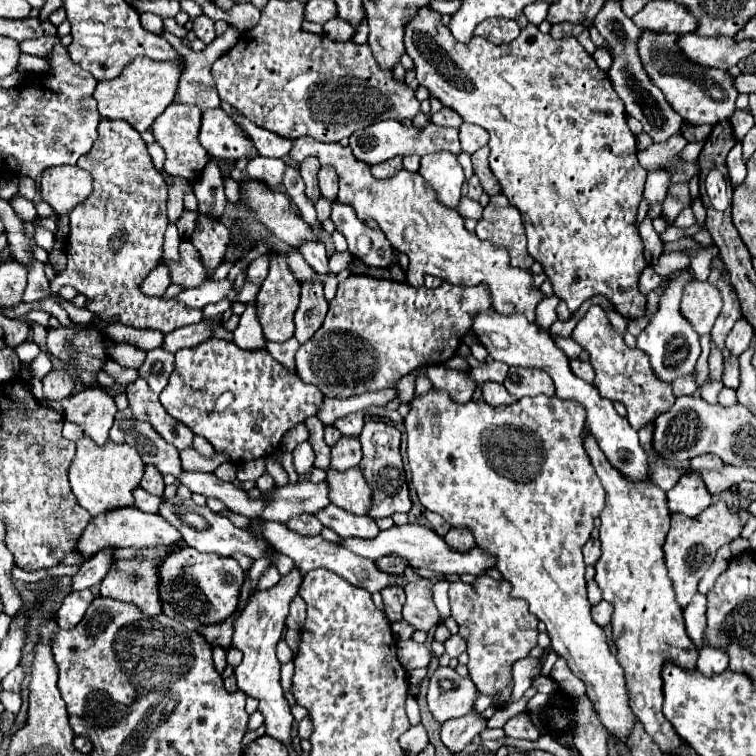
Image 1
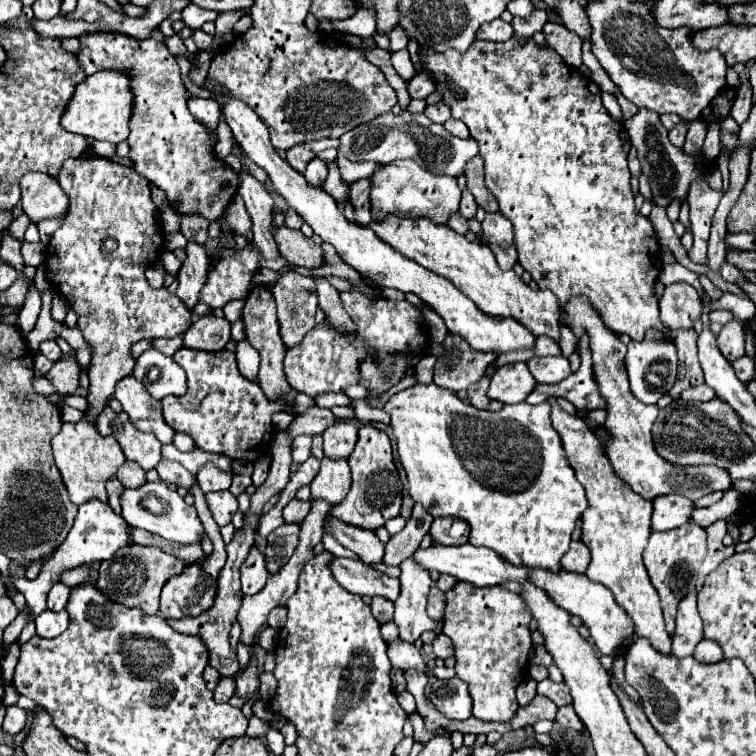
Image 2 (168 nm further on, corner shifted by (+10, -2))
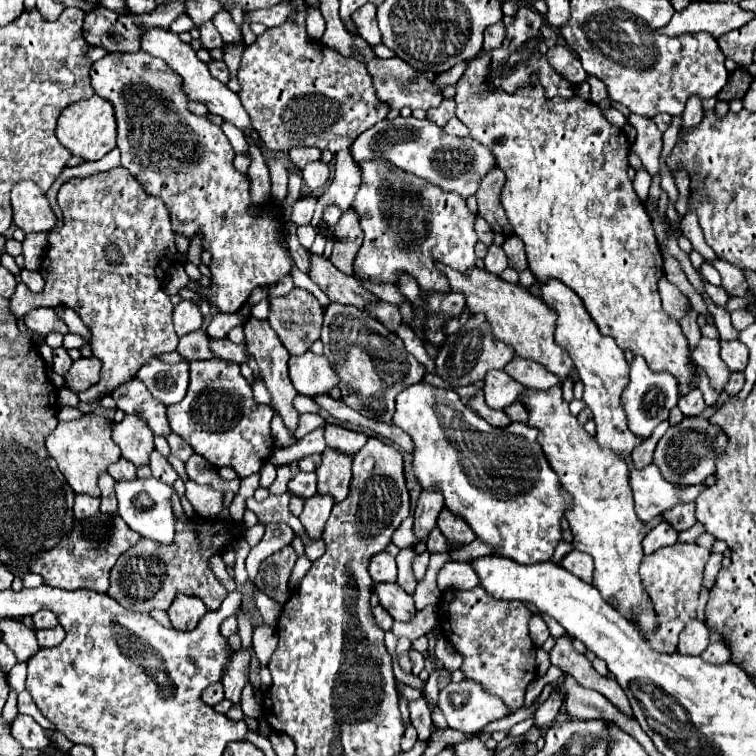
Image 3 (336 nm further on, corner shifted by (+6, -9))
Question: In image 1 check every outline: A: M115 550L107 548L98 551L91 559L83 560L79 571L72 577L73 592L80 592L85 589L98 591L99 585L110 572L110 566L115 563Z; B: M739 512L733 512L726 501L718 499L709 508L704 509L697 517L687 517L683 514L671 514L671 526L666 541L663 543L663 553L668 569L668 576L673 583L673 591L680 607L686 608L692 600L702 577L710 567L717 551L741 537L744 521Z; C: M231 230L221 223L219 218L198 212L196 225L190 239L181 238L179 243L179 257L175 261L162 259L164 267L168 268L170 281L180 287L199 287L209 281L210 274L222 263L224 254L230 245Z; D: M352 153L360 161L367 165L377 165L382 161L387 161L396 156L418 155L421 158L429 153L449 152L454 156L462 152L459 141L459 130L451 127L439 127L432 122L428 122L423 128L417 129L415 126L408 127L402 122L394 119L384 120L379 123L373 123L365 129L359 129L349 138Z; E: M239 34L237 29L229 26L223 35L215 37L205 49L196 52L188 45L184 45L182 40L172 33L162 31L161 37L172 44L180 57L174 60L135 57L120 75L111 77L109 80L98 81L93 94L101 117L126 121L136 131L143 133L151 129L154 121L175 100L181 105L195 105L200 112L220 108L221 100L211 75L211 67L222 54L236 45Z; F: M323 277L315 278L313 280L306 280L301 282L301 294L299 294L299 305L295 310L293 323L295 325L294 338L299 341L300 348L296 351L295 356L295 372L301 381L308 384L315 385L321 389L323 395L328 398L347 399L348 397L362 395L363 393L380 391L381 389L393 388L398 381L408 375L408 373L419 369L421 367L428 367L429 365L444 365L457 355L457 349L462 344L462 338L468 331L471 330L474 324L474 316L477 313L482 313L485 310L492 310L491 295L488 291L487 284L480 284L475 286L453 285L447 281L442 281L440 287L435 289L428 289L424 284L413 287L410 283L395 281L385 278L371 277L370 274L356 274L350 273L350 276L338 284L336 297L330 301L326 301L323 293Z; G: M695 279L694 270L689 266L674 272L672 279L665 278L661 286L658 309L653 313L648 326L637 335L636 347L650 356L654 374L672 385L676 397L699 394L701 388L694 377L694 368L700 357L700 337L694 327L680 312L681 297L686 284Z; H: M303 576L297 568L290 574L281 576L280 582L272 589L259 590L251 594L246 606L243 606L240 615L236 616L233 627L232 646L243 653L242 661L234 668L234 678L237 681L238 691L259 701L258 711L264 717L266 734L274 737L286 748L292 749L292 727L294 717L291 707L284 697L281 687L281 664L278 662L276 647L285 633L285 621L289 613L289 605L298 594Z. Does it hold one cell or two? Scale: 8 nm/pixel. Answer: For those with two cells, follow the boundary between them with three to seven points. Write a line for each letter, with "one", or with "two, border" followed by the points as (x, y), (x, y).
A: one
B: one
C: two, border (189, 239), (201, 256), (210, 273)
D: one
E: two, border (179, 57), (184, 63), (174, 94), (176, 99)
F: two, border (329, 303), (322, 324), (308, 340), (301, 344)
G: two, border (692, 373), (678, 376), (671, 384)
H: one

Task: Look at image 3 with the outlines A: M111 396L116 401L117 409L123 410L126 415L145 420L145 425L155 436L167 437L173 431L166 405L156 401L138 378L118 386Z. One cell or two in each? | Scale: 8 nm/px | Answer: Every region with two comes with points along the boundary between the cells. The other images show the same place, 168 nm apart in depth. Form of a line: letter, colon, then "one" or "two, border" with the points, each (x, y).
A: one

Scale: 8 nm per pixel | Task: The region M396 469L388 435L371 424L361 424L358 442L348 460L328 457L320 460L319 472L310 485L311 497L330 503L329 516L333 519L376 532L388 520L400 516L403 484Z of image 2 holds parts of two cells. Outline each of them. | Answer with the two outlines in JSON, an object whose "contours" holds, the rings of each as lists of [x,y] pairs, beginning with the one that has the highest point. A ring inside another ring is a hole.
{"contours":[[[[371,424],[359,425],[358,442],[348,457],[351,470],[351,486],[348,495],[331,506],[329,516],[352,527],[373,532],[385,525],[388,520],[399,517],[402,506],[402,481],[398,477],[392,443],[388,435]]],[[[323,457],[320,460],[319,472],[310,485],[311,497],[325,499],[331,506],[336,506],[348,495],[350,486],[351,470],[348,460]]]]}

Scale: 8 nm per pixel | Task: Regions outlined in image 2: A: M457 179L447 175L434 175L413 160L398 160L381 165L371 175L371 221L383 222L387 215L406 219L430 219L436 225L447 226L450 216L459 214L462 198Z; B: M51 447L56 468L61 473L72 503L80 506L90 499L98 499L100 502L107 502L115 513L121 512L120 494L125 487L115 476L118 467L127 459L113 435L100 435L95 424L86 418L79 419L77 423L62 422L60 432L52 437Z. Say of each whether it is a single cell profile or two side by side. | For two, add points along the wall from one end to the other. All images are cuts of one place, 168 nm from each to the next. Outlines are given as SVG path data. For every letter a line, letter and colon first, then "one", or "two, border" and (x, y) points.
A: one
B: two, border (114, 476), (106, 482), (107, 501)

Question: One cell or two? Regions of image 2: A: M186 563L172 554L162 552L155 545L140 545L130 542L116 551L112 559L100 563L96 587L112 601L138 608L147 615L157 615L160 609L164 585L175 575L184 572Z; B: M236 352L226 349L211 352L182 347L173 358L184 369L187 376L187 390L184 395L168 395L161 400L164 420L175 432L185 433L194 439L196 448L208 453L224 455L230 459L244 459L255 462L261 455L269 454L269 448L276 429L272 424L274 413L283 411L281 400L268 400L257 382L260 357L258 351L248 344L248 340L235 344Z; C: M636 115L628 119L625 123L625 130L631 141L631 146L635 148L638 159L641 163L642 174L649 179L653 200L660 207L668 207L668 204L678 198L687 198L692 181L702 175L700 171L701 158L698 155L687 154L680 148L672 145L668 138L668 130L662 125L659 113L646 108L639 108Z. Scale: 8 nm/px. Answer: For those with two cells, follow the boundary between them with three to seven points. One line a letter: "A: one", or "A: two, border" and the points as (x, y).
A: one
B: two, border (235, 353), (237, 369), (244, 376), (256, 382)
C: one

